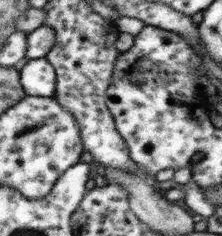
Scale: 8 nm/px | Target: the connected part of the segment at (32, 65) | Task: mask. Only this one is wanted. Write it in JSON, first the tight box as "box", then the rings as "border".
{"box":[20,57,56,98],"border":[[[45,57],[33,59],[22,67],[20,84],[27,96],[54,98],[56,73]]]}

